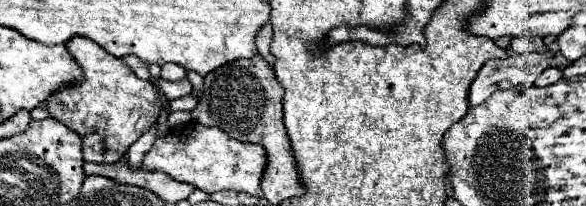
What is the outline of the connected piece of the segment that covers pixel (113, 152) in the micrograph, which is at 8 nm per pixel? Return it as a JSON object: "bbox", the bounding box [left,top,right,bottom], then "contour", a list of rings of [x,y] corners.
{"bbox":[41,37,157,163],"contour":[[[73,37],[67,41],[71,57],[85,73],[83,79],[57,89],[51,97],[47,97],[47,103],[43,103],[41,109],[81,137],[85,161],[117,163],[129,145],[157,121],[157,91],[151,81],[143,81],[131,73],[121,59],[111,57],[105,49],[95,45],[95,41],[85,39],[87,37]]]}

